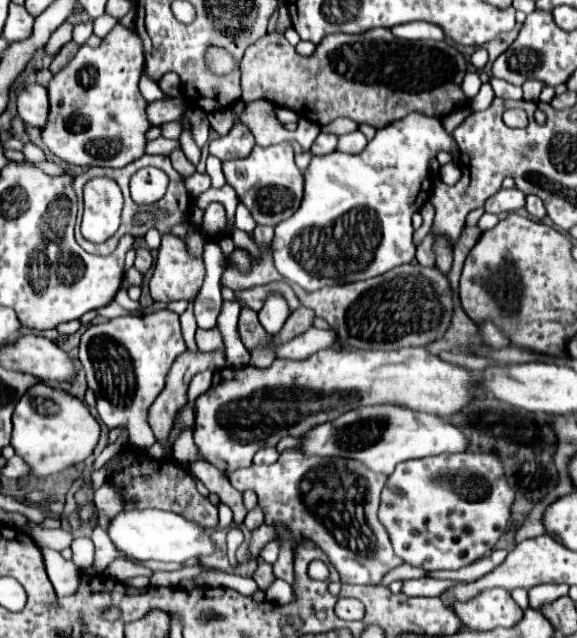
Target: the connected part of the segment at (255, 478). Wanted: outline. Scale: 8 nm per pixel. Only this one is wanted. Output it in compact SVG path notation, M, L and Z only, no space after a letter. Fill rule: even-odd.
M288 448L280 454L276 464L250 466L248 470L238 470L228 478L240 492L254 490L260 506L264 506L266 524L276 526L282 548L280 558L274 562L274 574L290 586L294 584L294 552L290 552L284 534L296 542L300 542L300 538L316 542L328 554L340 578L348 584L380 584L390 570L402 564L392 550L388 532L378 520L380 490L388 476L368 470L364 462L336 456L308 456L302 450ZM306 474L320 474L318 482L310 482L308 486ZM324 488L328 490L328 496L324 496ZM324 522L332 528L324 530Z

